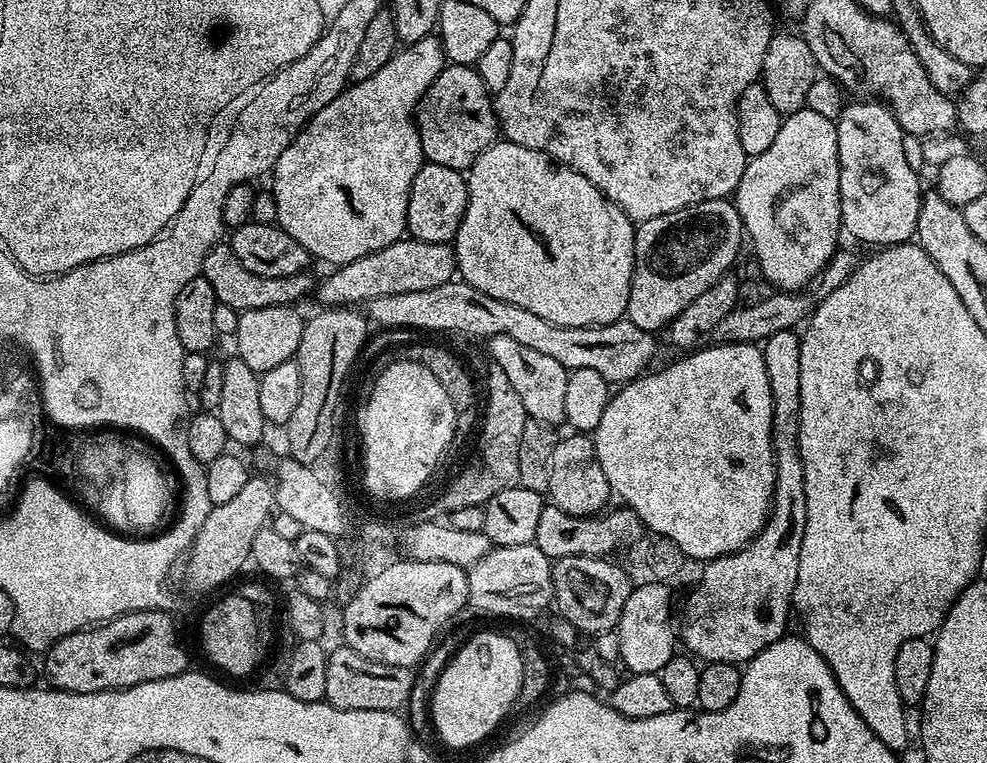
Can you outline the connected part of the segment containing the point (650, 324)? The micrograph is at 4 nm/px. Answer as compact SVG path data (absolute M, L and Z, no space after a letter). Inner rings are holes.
M731 199L707 200L691 204L688 208L674 210L674 214L662 214L658 218L641 220L635 225L634 262L626 319L642 330L656 334L667 329L673 318L682 314L698 294L702 294L714 282L733 271L732 263L740 252L740 243L745 243L744 223Z

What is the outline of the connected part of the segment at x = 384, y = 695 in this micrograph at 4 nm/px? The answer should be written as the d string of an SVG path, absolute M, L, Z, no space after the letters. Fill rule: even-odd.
M347 646L331 649L326 662L324 700L338 710L382 710L399 713L411 698L414 672L411 667L386 665L363 657Z

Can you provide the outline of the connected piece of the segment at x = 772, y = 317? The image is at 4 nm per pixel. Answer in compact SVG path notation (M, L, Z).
M837 250L830 258L828 265L817 274L809 287L799 292L773 291L771 293L773 296L758 301L753 308L738 306L733 312L726 314L726 318L722 318L722 322L718 322L711 339L717 344L759 345L761 342L769 340L774 334L795 329L797 327L795 324L803 325L820 301L825 300L830 294L834 294L834 290L838 290L838 286L842 286L842 282L846 282L852 277L857 263L858 256L855 256L854 253Z

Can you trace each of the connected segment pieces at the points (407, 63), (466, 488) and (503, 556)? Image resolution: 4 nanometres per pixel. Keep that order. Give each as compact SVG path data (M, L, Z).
M435 35L423 36L418 42L401 47L392 55L390 62L386 62L386 66L382 66L382 70L378 70L378 74L366 78L366 82L349 83L344 91L338 93L330 103L322 106L322 110L318 110L318 114L314 114L308 119L308 123L294 137L292 144L286 146L286 150L282 150L276 167L270 173L270 179L272 179L270 191L278 202L276 223L280 225L282 230L286 230L286 234L290 234L290 238L294 238L294 242L298 242L298 246L306 246L306 250L317 261L325 260L328 266L339 266L346 262L354 262L354 258L366 258L366 254L374 254L374 250L382 250L405 235L408 227L410 186L414 182L414 174L418 174L418 170L426 163L420 135L416 132L416 121L414 119L416 106L426 94L430 82L434 82L434 78L438 78L438 74L444 67L446 67L444 48Z
M489 363L488 401L484 404L484 421L480 424L480 441L476 444L476 457L457 474L452 485L440 496L445 513L451 514L462 506L483 506L494 494L519 485L518 454L522 432L530 419L518 398L518 390L510 386L502 366Z
M534 542L509 548L493 547L486 558L467 569L468 604L492 616L513 616L516 620L528 620L538 615L547 604L553 603L552 566L553 561L542 554Z

